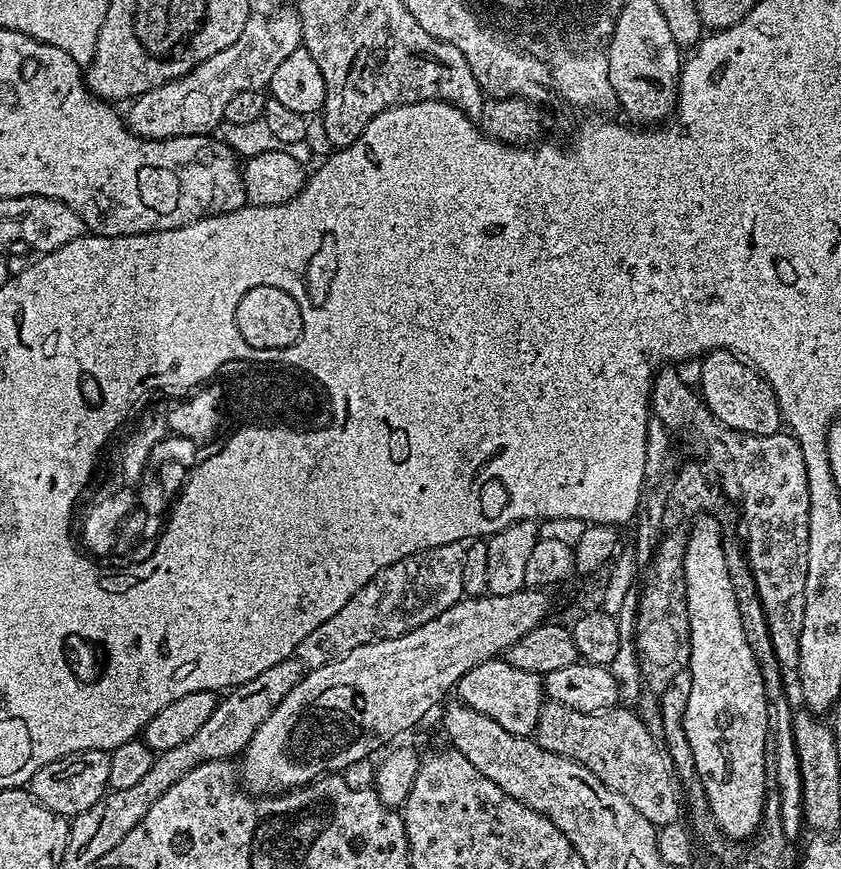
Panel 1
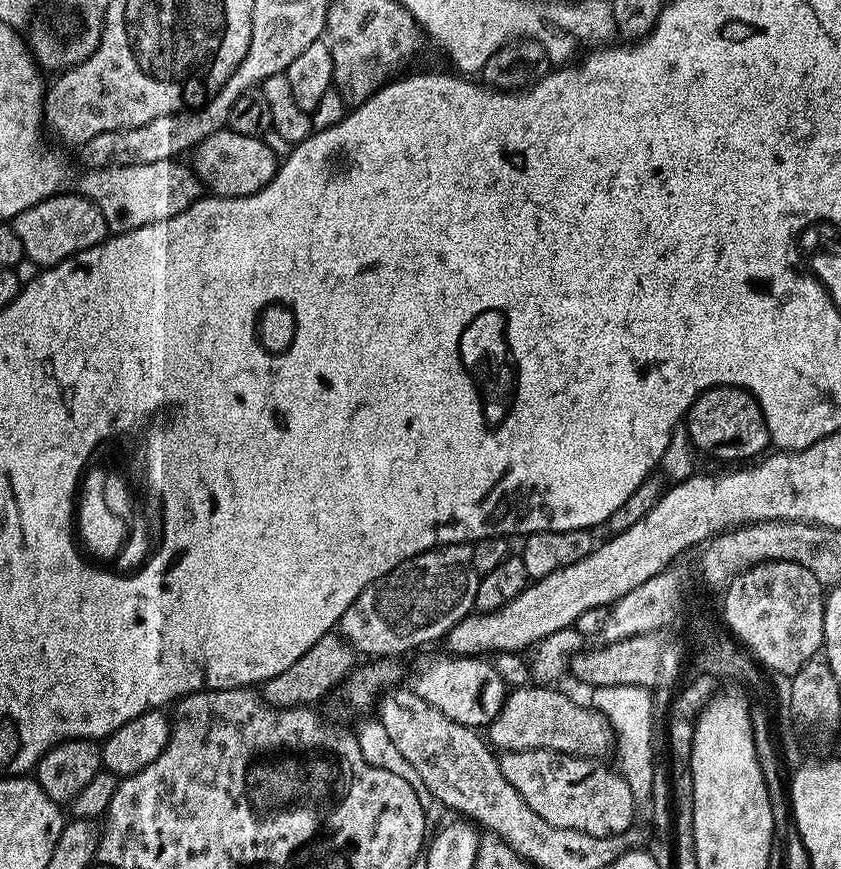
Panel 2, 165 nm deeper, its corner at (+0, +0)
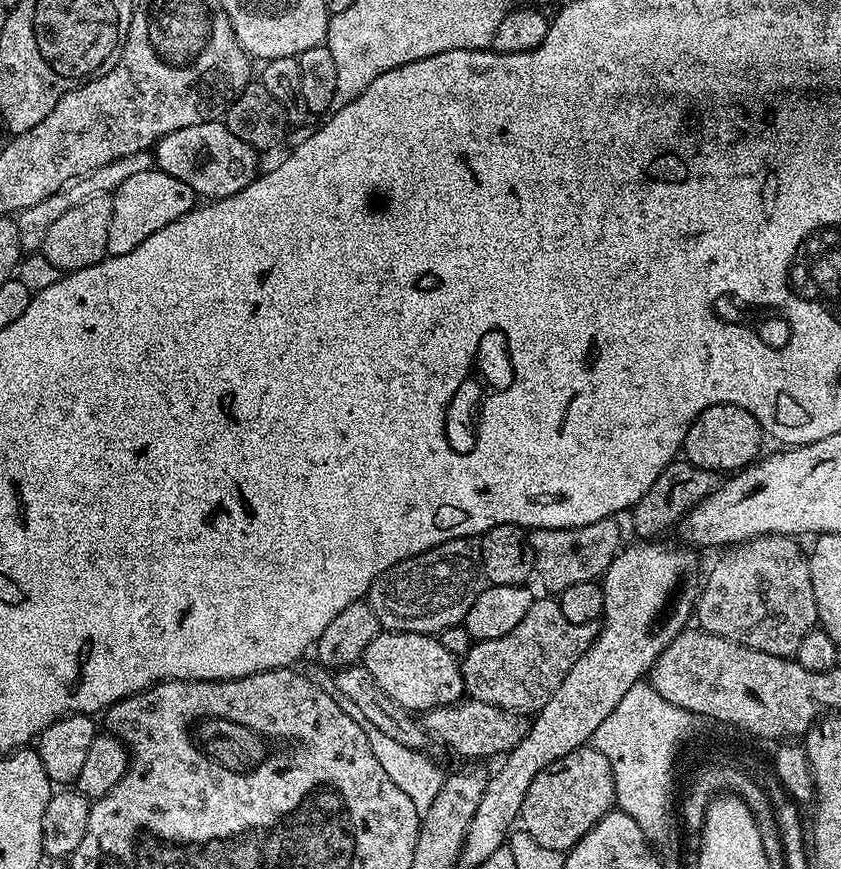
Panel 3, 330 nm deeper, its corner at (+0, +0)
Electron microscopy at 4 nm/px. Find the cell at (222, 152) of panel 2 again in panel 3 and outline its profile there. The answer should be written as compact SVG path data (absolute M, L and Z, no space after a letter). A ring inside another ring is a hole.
M211 120L198 126L182 126L182 130L174 130L166 134L154 145L154 164L159 171L170 174L170 178L178 178L178 182L186 182L195 192L197 197L207 198L209 201L221 200L230 194L238 194L250 182L256 179L257 149L252 148L242 138L234 138L223 122Z

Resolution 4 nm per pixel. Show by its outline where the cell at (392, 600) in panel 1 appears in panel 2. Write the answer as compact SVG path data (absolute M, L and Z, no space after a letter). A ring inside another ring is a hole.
M471 543L431 548L366 586L342 614L339 635L368 658L400 658L403 652L423 644L443 641L450 629L475 609L480 577L472 565Z

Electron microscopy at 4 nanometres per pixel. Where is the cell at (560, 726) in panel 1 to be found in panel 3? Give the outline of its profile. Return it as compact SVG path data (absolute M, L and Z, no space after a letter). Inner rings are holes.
M471 698L459 704L447 704L441 708L431 708L423 713L424 731L440 744L445 744L452 752L468 758L484 758L480 756L503 757L512 751L528 732L529 721L521 713L511 712L498 706L490 706L486 702L478 702Z

